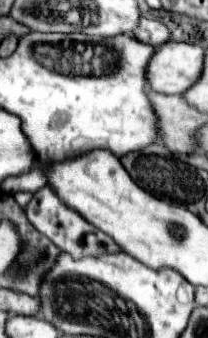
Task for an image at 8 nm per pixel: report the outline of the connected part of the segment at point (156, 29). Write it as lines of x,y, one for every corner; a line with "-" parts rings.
143,18
141,26
133,34
137,34
137,38
141,38
141,42
149,42
151,46
161,46
167,40
171,40
169,28
163,22
149,20
149,18

